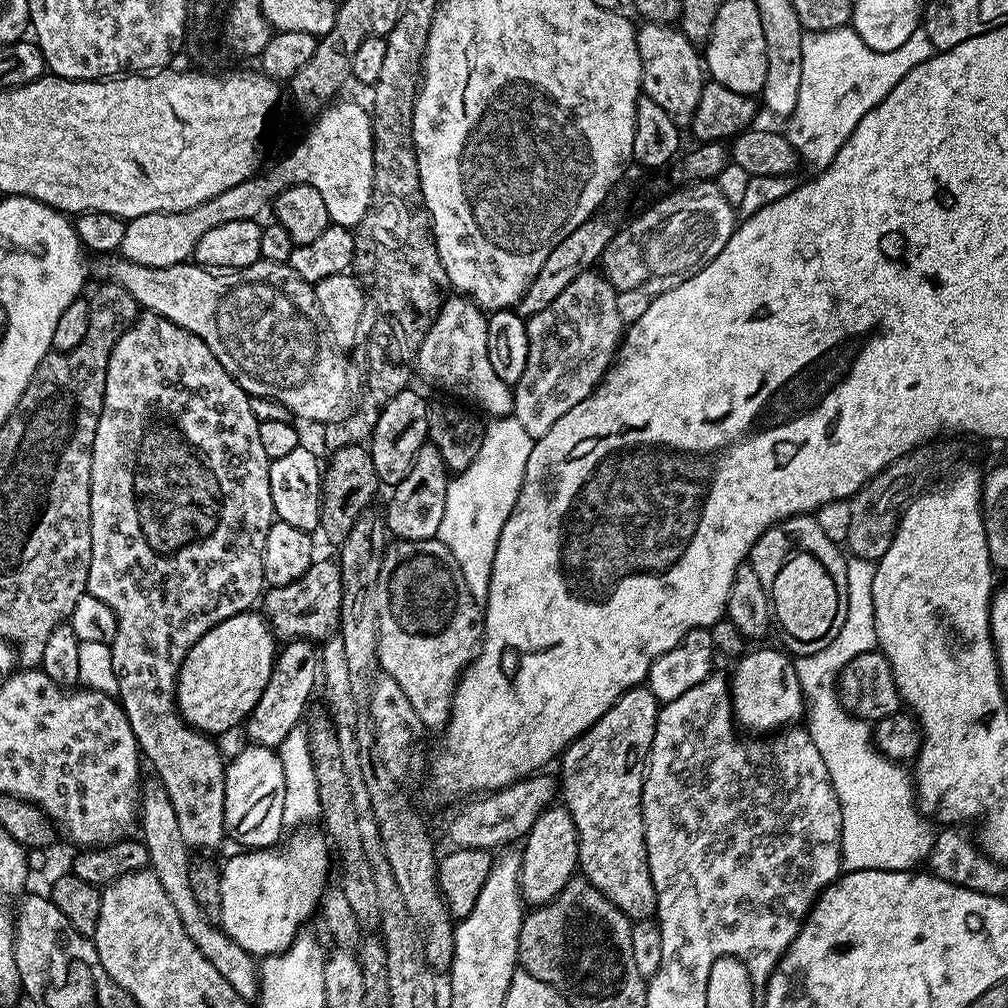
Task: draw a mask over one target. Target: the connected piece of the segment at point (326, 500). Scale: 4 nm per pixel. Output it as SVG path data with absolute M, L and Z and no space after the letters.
M351 444L335 449L332 456L326 460L322 472L322 487L320 490L320 527L319 531L333 546L344 543L346 534L354 530L354 522L369 511L368 503L376 496L376 488L381 482L376 476L371 451L364 444Z

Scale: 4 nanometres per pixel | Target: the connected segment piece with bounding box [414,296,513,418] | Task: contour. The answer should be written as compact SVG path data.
M447 297L416 355L415 369L421 376L448 391L480 404L491 417L509 416L513 389L497 376L489 358L487 315L467 297Z

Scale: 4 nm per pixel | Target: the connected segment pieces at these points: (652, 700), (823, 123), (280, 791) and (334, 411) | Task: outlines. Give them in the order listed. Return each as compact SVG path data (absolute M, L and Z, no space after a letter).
M647 686L629 688L559 757L560 776L558 788L562 793L563 807L574 818L578 830L578 868L583 879L591 882L596 889L614 906L618 906L633 921L647 920L656 914L656 891L648 865L646 838L644 837L644 815L642 814L642 790L644 773L648 770L648 755L652 752L652 739L656 729L658 701Z
M850 26L821 32L805 31L802 38L802 86L798 86L798 102L786 120L786 135L799 159L804 164L813 164L816 170L834 162L846 138L854 134L854 126L858 126L858 122L862 122L862 118L866 118L866 114L870 114L870 110L878 106L878 102L882 102L882 98L886 98L886 94L890 94L890 90L894 90L894 86L898 86L898 82L902 82L910 70L914 70L914 66L926 62L933 54L932 43L922 26L916 28L914 34L910 34L910 38L906 38L906 42L902 42L902 46L893 52L879 52L866 46L866 42L862 42L862 38Z
M252 744L247 747L242 749L233 760L229 759L224 769L224 781L226 782L224 830L227 839L240 844L236 846L241 849L270 848L281 843L280 835L286 831L286 825L282 818L284 799L286 798L286 774L282 770L279 751L263 748L261 744Z
M104 254L97 260L100 261L96 264L96 272L101 276L99 278L101 281L122 286L135 298L141 309L158 314L162 318L182 326L182 330L202 338L202 342L206 342L206 346L210 346L210 354L214 354L214 358L218 358L218 362L222 362L222 366L234 378L234 382L238 382L238 386L242 386L242 390L248 393L249 397L261 396L267 400L278 402L282 406L286 406L288 413L295 417L297 421L313 420L317 426L330 424L333 420L341 419L349 411L348 364L344 361L344 358L346 358L345 353L336 348L330 339L329 333L324 329L325 320L320 312L313 285L306 283L302 278L298 278L298 274L294 274L294 270L289 268L287 263L279 264L278 262L258 259L245 268L213 270L195 262L185 262L172 266L142 266L136 262L123 259L116 254Z

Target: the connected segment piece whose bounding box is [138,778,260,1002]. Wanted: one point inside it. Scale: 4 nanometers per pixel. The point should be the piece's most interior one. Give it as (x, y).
(168, 852)

